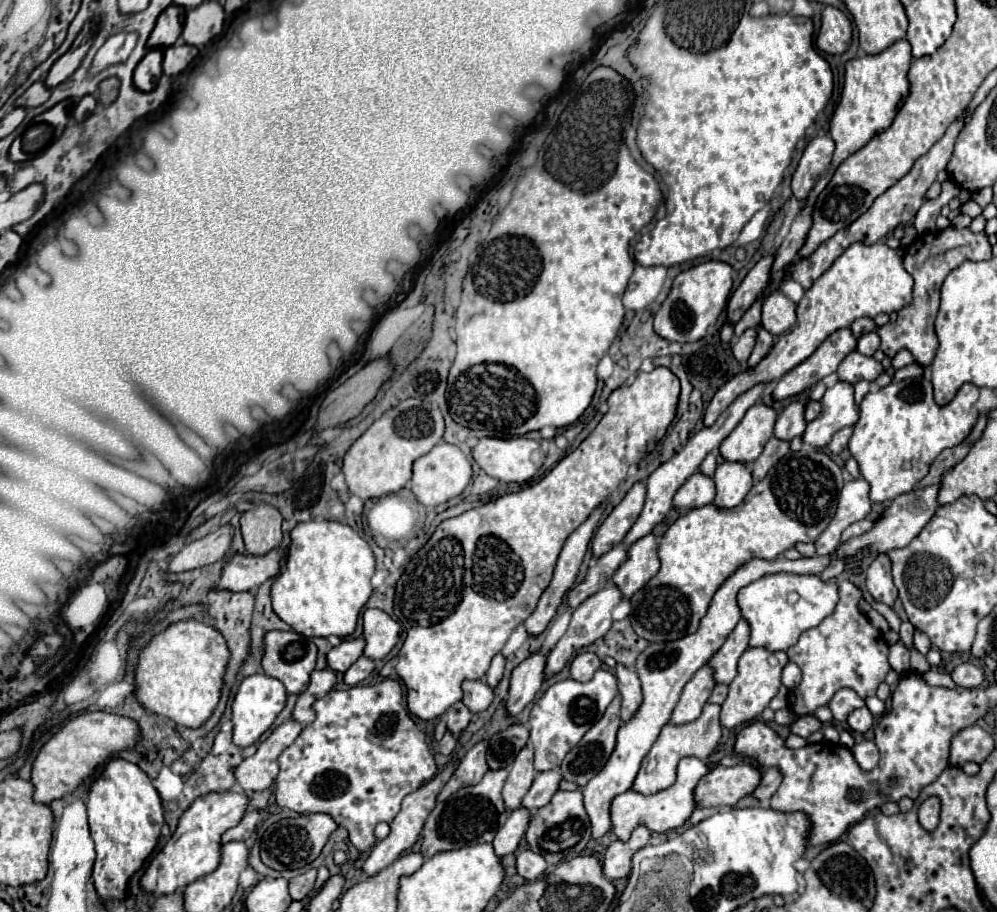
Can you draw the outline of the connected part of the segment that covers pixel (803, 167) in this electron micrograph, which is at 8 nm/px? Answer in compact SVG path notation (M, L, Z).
M829 135L815 137L809 141L809 145L805 147L805 151L799 159L799 165L793 173L793 179L791 179L793 195L799 201L809 195L809 191L813 189L817 179L829 169L833 151L835 151L835 141Z

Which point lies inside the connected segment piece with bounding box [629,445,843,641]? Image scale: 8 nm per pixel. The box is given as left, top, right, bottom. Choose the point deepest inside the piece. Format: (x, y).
(795, 502)

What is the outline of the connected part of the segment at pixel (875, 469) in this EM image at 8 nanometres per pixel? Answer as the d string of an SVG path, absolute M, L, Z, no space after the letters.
M929 377L893 381L879 391L867 393L859 405L859 421L849 441L849 451L871 485L871 501L885 503L911 491L927 475L933 459L943 449L959 445L977 421L977 397L979 387L965 383L951 403L939 407L933 399Z

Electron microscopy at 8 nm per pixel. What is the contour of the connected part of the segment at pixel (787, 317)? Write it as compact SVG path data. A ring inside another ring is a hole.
M773 291L765 297L761 325L771 335L777 337L795 325L795 303L791 303L793 301L789 301L781 291Z

